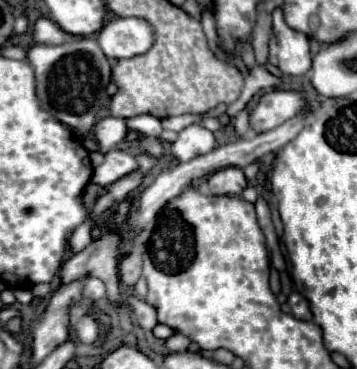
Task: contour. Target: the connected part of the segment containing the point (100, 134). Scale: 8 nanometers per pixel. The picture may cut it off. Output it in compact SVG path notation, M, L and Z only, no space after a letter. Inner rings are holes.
M105 117L95 125L93 133L95 133L95 141L99 143L99 151L107 153L125 139L127 121L121 117Z

